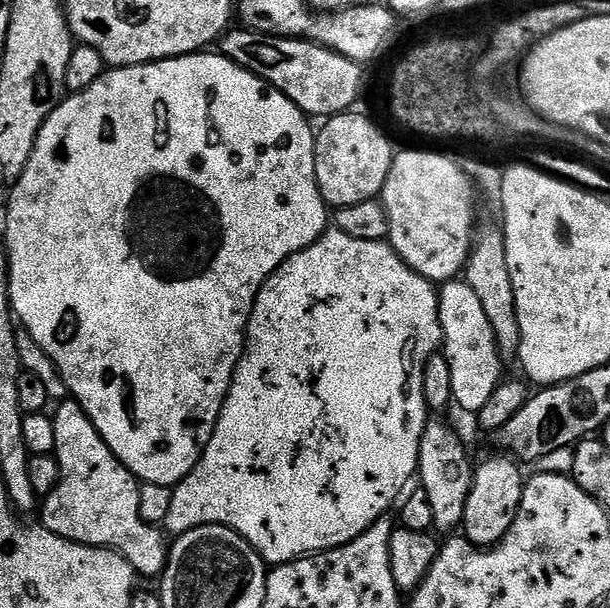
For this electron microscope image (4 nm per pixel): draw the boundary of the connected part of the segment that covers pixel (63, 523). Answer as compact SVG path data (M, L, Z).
M66 398L60 401L51 415L55 426L53 455L59 462L59 482L40 505L40 523L68 540L120 552L138 577L160 577L169 561L170 545L160 527L152 528L141 517L141 492L137 489L137 477L125 469L107 442L103 442L99 430L95 430L93 421L76 400Z

